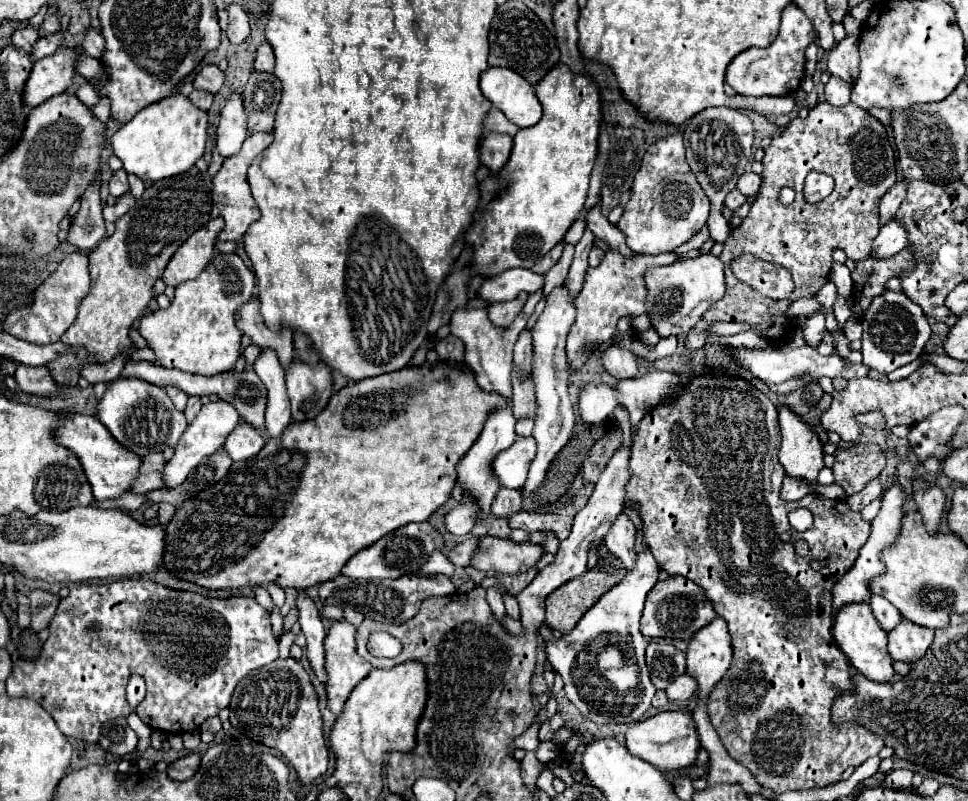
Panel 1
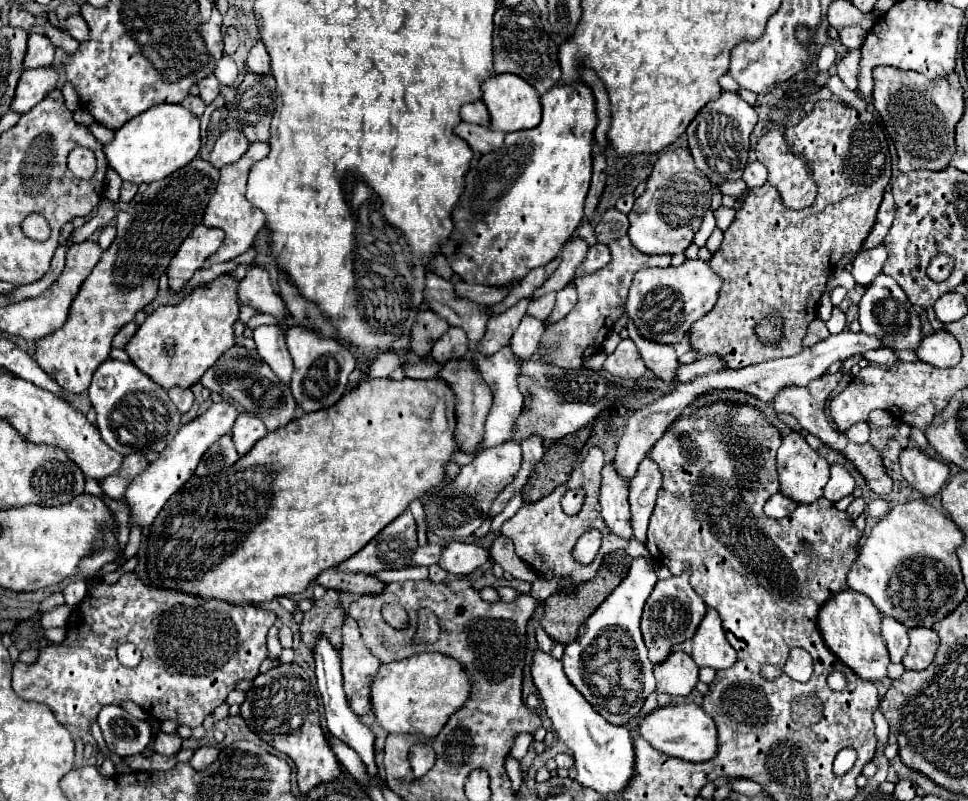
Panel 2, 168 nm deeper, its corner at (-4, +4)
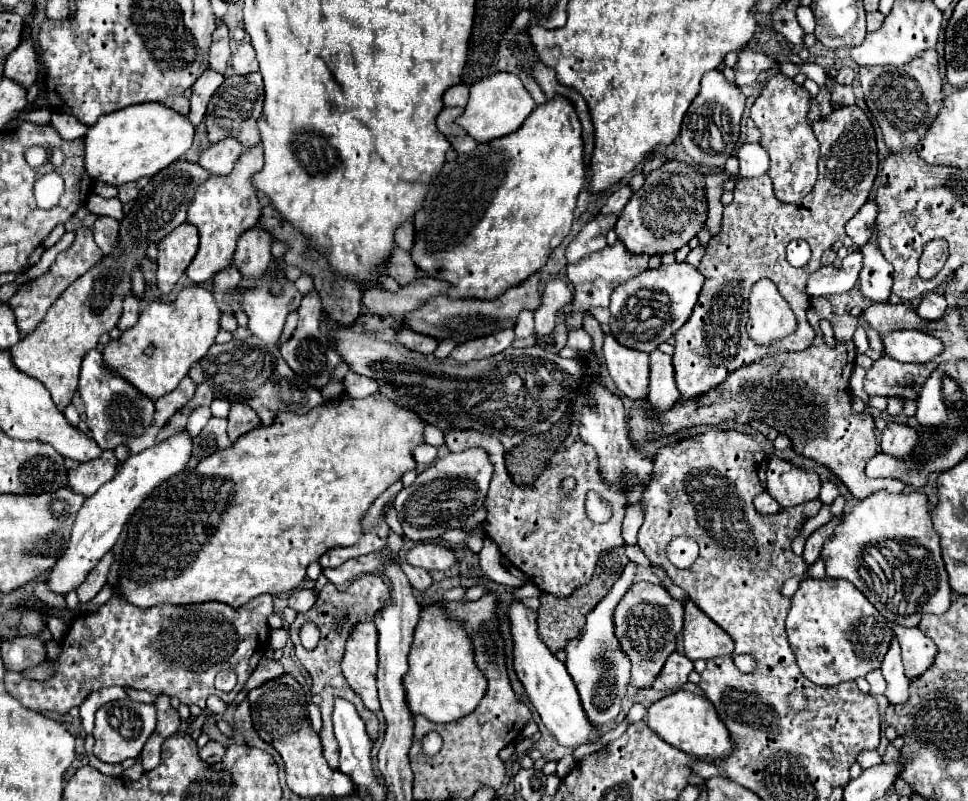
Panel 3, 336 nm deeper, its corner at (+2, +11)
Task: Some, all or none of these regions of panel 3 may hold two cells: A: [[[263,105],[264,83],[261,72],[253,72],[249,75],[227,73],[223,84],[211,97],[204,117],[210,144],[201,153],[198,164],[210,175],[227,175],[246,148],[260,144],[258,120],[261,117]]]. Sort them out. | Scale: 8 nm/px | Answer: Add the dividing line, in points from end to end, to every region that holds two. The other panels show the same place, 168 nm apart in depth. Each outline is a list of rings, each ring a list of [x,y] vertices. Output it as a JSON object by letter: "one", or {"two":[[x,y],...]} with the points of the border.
{"A":{"two":[[210,144],[221,138],[232,136],[245,148]]}}

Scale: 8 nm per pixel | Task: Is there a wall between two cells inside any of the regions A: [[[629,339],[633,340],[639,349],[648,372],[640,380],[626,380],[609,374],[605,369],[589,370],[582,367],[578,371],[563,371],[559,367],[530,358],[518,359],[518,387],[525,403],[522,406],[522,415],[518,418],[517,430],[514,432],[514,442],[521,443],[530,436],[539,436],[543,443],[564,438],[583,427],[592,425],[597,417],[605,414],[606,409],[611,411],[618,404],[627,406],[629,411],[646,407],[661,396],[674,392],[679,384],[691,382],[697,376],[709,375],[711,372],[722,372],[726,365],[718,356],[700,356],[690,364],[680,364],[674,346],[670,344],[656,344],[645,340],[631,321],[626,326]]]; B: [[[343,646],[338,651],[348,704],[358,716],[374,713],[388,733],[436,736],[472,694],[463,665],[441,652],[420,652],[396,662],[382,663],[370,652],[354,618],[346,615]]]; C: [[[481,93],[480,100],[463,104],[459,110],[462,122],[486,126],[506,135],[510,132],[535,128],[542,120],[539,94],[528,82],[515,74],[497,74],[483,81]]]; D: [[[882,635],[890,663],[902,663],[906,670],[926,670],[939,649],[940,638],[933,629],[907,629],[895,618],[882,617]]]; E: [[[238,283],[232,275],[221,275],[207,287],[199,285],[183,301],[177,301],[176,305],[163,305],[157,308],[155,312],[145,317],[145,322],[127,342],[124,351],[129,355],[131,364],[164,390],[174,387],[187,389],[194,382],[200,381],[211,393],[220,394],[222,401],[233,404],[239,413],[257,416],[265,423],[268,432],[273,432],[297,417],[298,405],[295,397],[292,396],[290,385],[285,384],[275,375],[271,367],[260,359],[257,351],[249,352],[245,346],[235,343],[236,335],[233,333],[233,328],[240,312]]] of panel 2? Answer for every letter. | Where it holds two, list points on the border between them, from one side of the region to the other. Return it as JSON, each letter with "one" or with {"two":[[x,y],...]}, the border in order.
{"A":{"two":[[680,364],[676,369],[675,378],[670,382],[665,382],[648,373]]},"B":{"two":[[382,663],[370,685],[372,712]]},"C":{"two":[[480,99],[488,111],[489,126]]},"D":{"two":[[908,629],[907,637],[909,642],[906,653],[901,660],[902,662]]},"E":{"two":[[235,344],[200,377],[200,381]]}}

